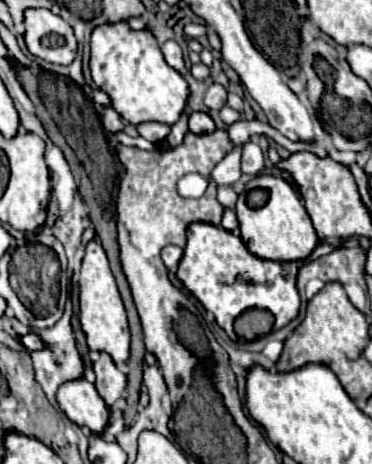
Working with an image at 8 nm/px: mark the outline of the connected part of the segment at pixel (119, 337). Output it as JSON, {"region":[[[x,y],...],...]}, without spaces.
{"region":[[[97,239],[89,241],[85,247],[85,257],[79,273],[80,297],[79,297],[79,321],[83,327],[83,333],[87,335],[87,345],[91,351],[105,351],[113,357],[117,365],[125,363],[129,359],[129,327],[127,327],[127,315],[121,301],[121,295],[117,291],[113,273],[109,269],[107,255]]]}

